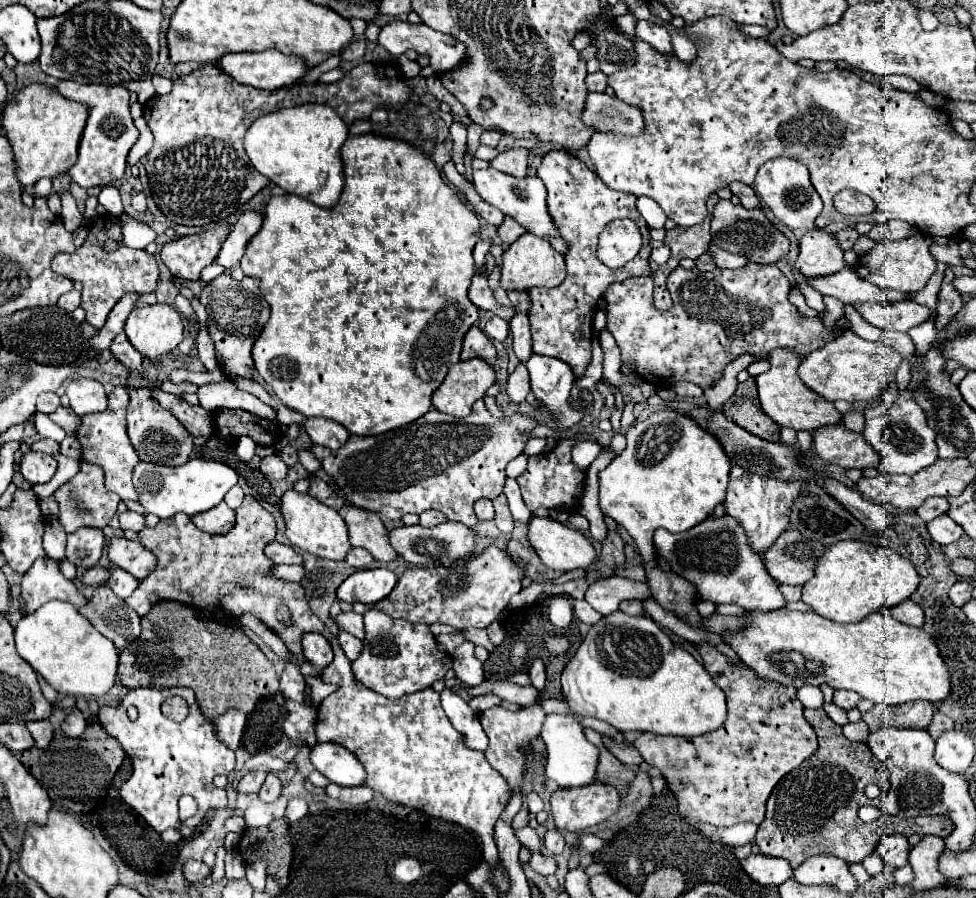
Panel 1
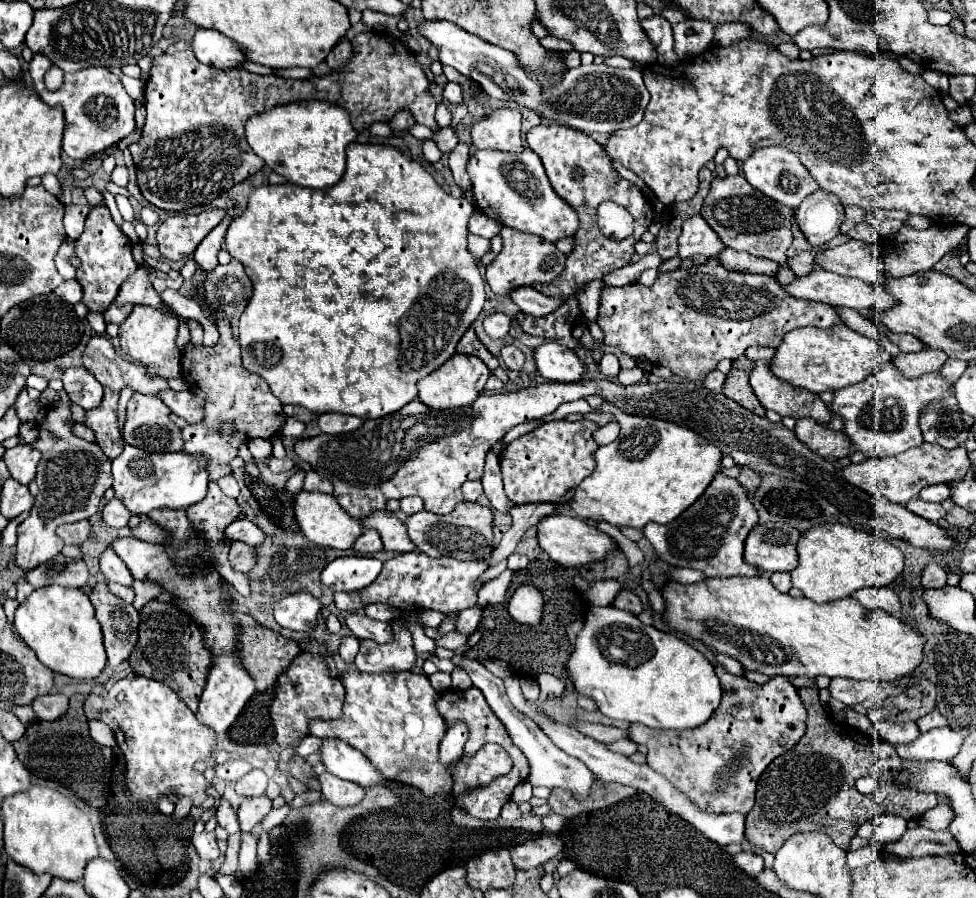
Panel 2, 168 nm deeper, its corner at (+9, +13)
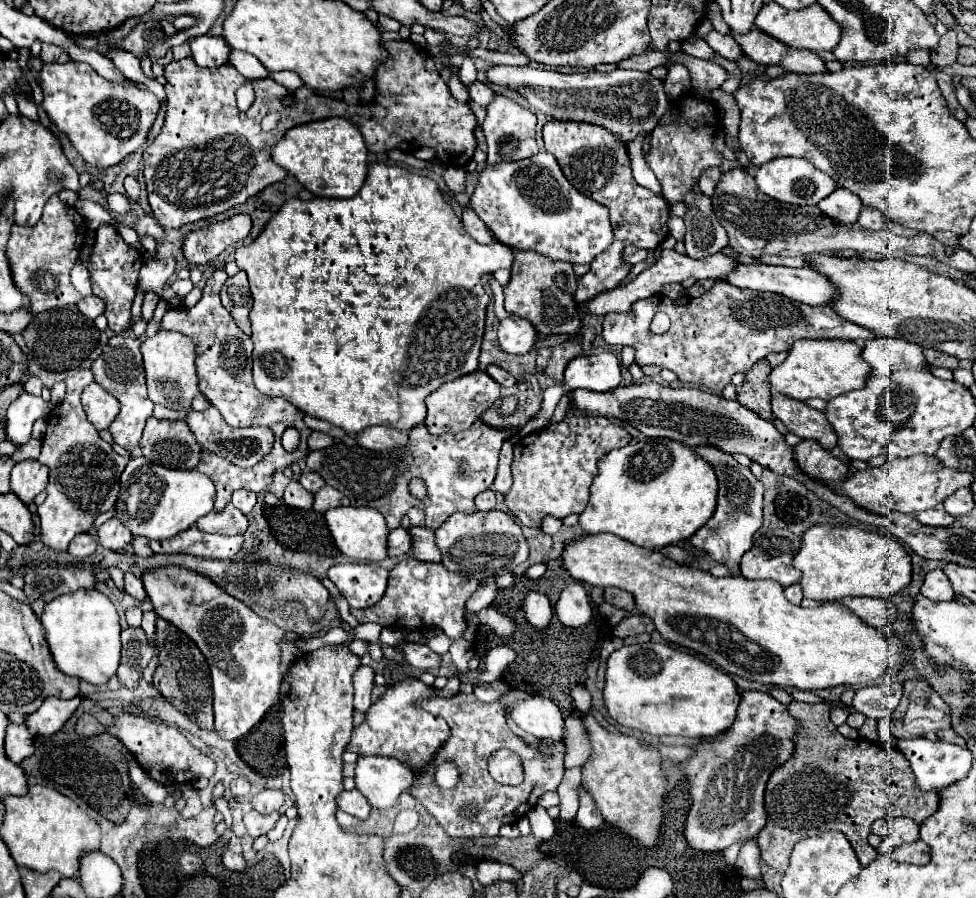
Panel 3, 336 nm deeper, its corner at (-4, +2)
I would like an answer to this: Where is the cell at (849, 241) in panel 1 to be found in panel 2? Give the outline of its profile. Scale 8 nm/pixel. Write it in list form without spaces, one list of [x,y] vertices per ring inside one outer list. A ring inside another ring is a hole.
[[[847,206],[845,208],[845,218],[843,218],[843,224],[841,224],[841,232],[847,234],[855,224],[859,224],[863,220],[865,220],[863,208],[859,208],[859,206]]]

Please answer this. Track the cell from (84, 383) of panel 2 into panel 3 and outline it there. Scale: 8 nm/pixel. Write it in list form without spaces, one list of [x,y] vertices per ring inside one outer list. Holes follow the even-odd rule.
[[[90,383],[82,393],[82,405],[88,421],[98,429],[108,429],[120,411],[120,401],[104,391],[98,383]]]

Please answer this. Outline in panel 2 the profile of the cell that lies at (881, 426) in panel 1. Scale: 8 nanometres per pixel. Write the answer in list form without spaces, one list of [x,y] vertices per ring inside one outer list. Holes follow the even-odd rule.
[[[891,362],[883,366],[885,370],[871,372],[863,382],[847,386],[835,392],[831,408],[843,418],[843,432],[853,442],[855,450],[865,452],[871,458],[897,456],[909,448],[923,444],[919,414],[921,410],[937,398],[953,392],[953,386],[947,384],[937,372],[925,374],[917,380],[905,378]]]

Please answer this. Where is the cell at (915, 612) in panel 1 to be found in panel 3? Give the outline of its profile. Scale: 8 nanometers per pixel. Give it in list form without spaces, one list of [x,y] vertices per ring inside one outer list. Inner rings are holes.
[[[848,597],[840,599],[844,607],[848,607],[856,617],[860,617],[866,625],[884,629],[888,621],[894,617],[894,611],[888,607],[886,599],[874,599],[874,597]]]

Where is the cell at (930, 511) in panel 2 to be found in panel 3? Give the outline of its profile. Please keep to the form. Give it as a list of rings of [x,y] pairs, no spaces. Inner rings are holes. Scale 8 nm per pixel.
[[[932,509],[932,511],[922,511],[920,515],[916,515],[918,523],[924,523],[924,525],[932,525],[932,527],[948,527],[954,523],[954,517],[948,515],[946,511],[942,509]]]

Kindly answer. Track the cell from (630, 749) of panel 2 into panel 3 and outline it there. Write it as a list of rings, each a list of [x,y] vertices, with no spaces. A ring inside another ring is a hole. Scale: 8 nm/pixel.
[[[582,768],[566,769],[563,779],[557,788],[560,798],[560,819],[571,821],[579,808],[578,787],[581,784]]]

